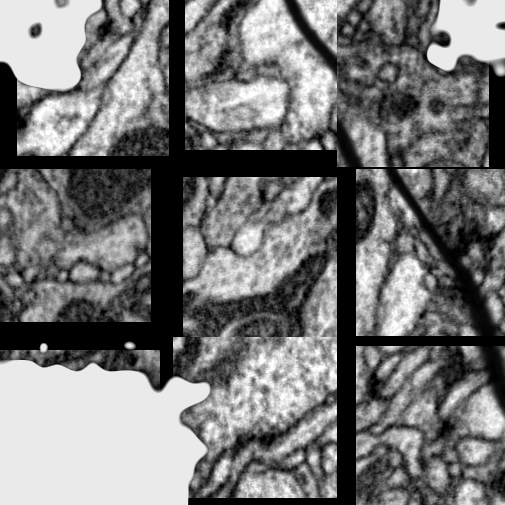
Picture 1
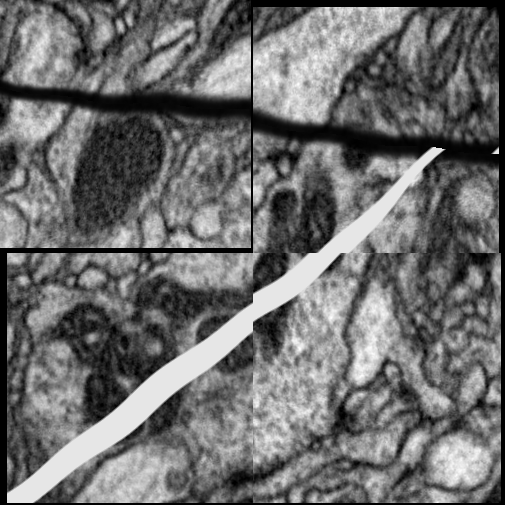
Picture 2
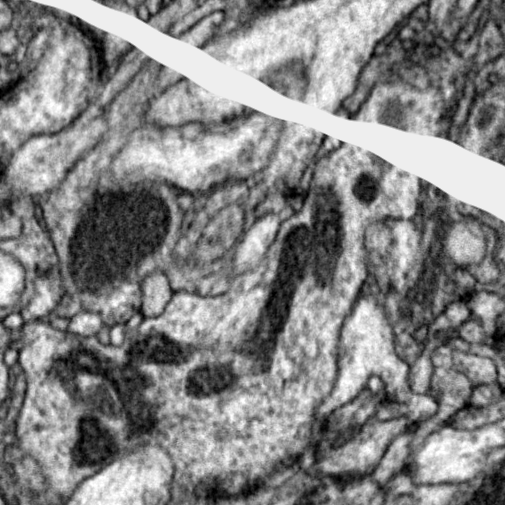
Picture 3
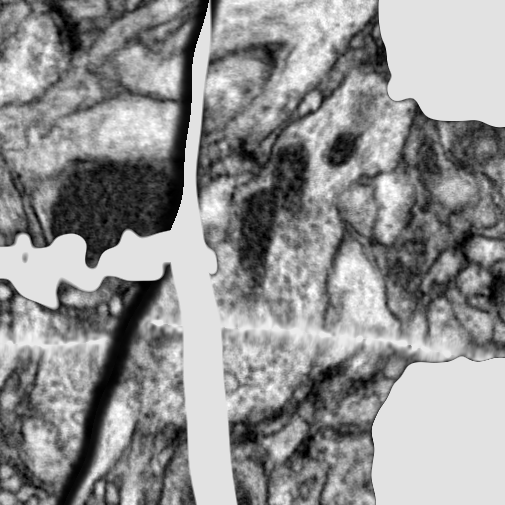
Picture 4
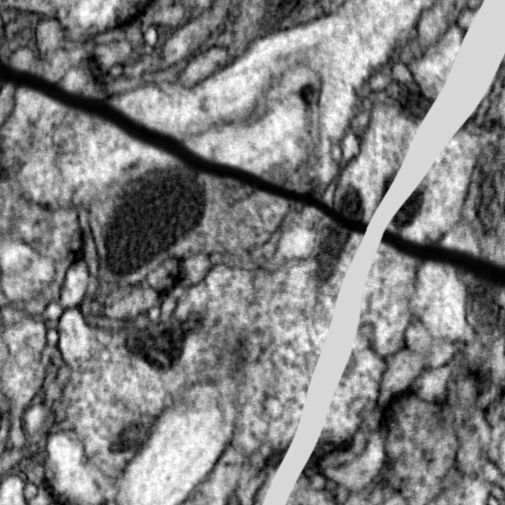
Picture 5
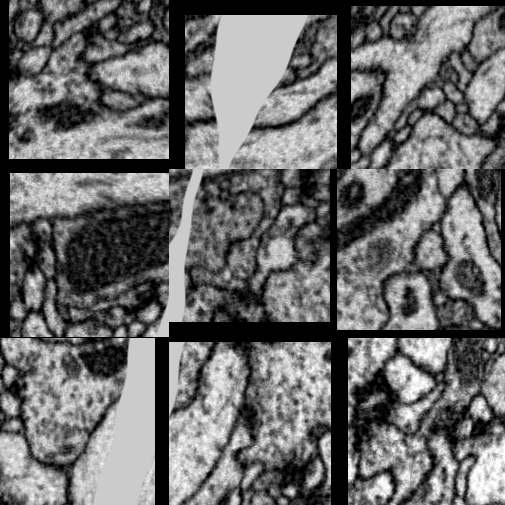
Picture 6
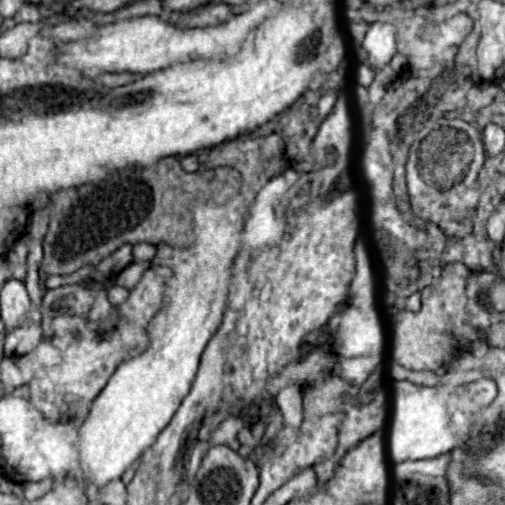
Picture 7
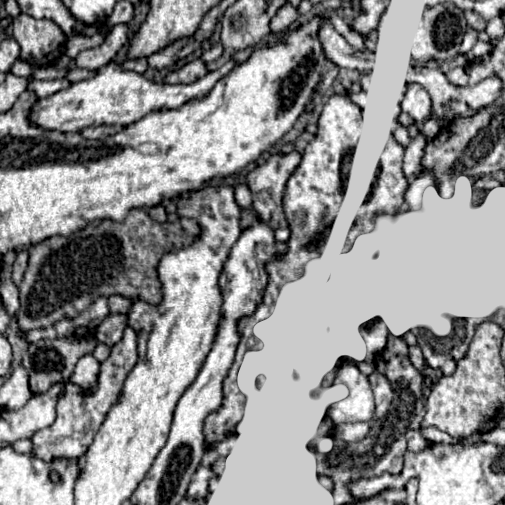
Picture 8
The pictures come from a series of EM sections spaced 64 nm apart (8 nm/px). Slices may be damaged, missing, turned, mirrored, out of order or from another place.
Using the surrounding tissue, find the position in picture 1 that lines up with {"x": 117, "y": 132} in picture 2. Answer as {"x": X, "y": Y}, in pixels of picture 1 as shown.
{"x": 146, "y": 142}

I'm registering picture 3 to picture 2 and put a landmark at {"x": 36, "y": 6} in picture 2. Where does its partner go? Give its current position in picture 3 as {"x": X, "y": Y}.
{"x": 49, "y": 21}

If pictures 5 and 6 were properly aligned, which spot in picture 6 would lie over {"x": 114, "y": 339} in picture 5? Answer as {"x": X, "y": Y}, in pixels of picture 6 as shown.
{"x": 56, "y": 346}

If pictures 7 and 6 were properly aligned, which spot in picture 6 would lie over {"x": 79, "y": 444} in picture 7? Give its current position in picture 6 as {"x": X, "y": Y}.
{"x": 75, "y": 476}

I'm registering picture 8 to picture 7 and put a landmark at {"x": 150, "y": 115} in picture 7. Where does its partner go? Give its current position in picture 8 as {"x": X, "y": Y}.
{"x": 118, "y": 167}

